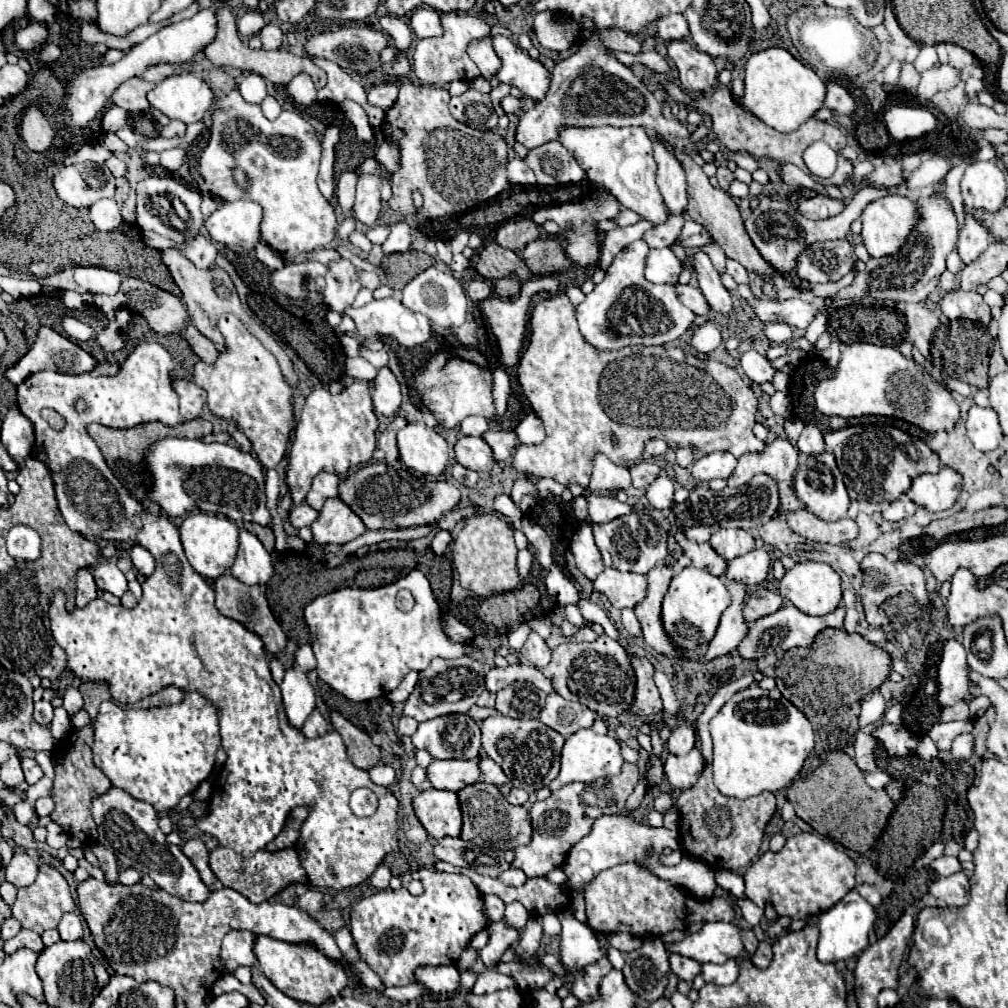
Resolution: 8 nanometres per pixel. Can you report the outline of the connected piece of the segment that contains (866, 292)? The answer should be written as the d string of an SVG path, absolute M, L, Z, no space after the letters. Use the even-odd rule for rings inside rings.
M939 193L935 195L929 195L929 197L921 197L917 201L917 207L919 207L919 213L921 213L921 219L919 223L915 225L915 231L911 233L911 239L899 249L899 253L895 255L889 255L889 257L883 257L883 259L869 259L867 265L871 267L871 273L869 271L863 271L863 273L857 273L853 283L839 289L839 293L831 299L831 305L827 309L827 313L835 311L837 307L847 307L851 303L861 303L863 299L871 299L875 303L901 303L901 301L909 301L909 303L921 303L925 301L933 291L935 287L939 285L939 277L941 273L945 271L945 257L957 247L957 217L953 213L953 207L951 203L947 203L945 197L941 197Z

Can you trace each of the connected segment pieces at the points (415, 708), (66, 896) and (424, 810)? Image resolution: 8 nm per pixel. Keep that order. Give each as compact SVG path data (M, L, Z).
M469 655L459 659L433 659L431 665L419 673L419 679L421 681L415 685L415 691L403 709L403 715L413 717L415 721L427 721L449 713L467 713L485 689L483 663L477 657Z
M41 865L37 881L33 885L29 885L29 887L19 889L17 901L13 903L11 909L13 909L13 917L21 923L21 927L31 929L31 931L41 935L47 929L55 929L59 925L61 917L75 909L75 901L71 897L69 883L65 881L65 877L57 869L53 869L49 865Z
M427 789L413 799L413 811L425 831L435 837L459 837L461 833L461 809L457 793Z

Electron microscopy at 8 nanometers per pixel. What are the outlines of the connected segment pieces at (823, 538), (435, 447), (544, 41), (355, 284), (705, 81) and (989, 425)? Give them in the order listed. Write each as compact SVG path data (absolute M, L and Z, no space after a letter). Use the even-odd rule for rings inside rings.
M805 509L789 511L787 513L787 525L805 539L817 541L817 543L847 543L857 537L857 523L849 517L843 517L839 521L827 523L823 519L817 519L815 515L807 513Z
M407 423L397 433L401 461L423 475L439 477L449 461L447 441L431 427L423 423Z
M553 11L537 13L533 31L535 31L541 47L555 51L555 53L567 51L579 37L579 25L571 19L567 19L567 21L557 19Z
M341 259L335 263L329 263L329 273L325 275L325 303L329 309L343 313L355 299L357 291L361 289L361 283L357 279L357 265L355 261Z
M665 41L667 55L675 61L679 81L687 91L709 91L717 79L717 67L711 55L697 51L689 41Z
M971 407L967 415L967 435L977 451L993 451L1001 441L1001 427L993 409Z

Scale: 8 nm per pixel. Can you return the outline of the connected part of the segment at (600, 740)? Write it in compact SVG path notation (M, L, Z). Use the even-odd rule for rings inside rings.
M581 729L577 733L573 733L571 737L567 737L563 751L561 751L561 771L559 775L549 783L551 791L561 789L563 785L569 783L591 783L599 777L611 777L617 775L621 771L623 765L623 757L621 757L621 747L619 741L615 737L609 735L597 735L591 729Z

